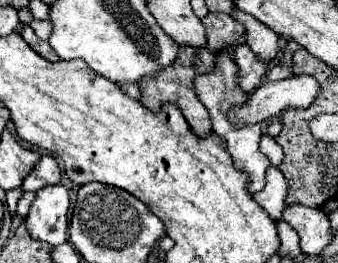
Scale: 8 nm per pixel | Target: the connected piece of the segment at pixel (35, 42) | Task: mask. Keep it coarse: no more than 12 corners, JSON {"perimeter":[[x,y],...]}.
{"perimeter":[[24,27],[22,37],[36,53],[48,61],[58,61],[60,57],[42,39]]}

